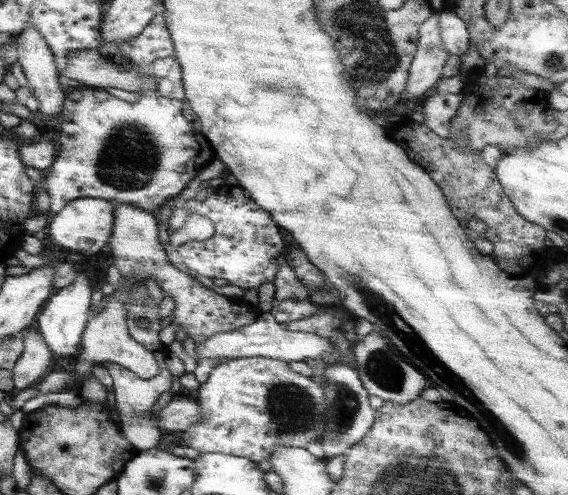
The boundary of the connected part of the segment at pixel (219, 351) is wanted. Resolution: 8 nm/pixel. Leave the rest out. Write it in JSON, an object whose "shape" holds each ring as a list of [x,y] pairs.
{"shape":[[[269,311],[260,312],[257,318],[248,324],[236,330],[228,332],[219,332],[203,342],[195,343],[195,350],[198,353],[197,360],[214,360],[214,358],[273,358],[282,362],[300,362],[300,360],[318,360],[321,361],[328,354],[331,354],[333,346],[331,342],[323,336],[309,332],[292,332],[288,329],[280,329],[280,323],[274,320]]]}

